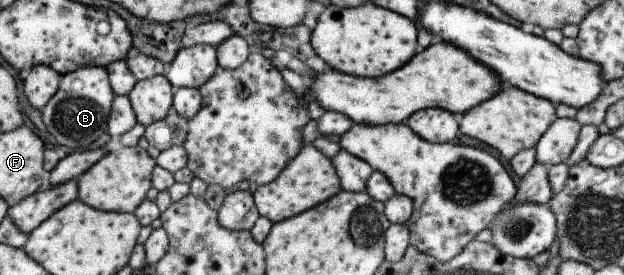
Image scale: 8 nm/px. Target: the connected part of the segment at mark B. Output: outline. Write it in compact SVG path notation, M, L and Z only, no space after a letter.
M85 65L60 75L57 91L40 109L44 129L55 139L57 145L64 145L73 151L83 151L106 132L114 95L104 67Z

